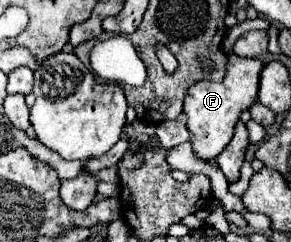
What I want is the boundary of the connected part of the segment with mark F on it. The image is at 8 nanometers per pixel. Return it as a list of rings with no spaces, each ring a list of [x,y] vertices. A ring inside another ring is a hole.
[[[229,55],[223,81],[197,81],[189,87],[183,101],[183,113],[187,115],[187,127],[193,135],[191,145],[199,159],[205,159],[205,161],[215,159],[231,141],[231,135],[235,131],[235,125],[241,113],[247,111],[257,101],[259,75],[263,67],[265,67],[265,61],[257,57],[243,59],[237,55]]]

